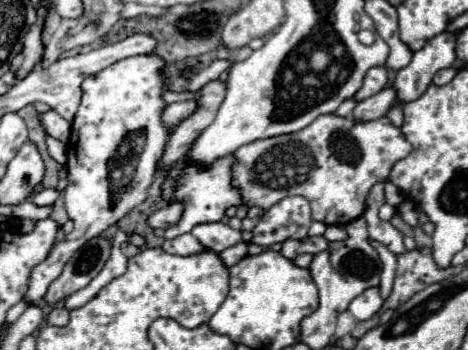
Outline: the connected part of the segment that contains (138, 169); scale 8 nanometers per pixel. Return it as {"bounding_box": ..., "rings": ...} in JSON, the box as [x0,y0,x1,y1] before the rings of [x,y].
{"bounding_box":[25,55,169,305],"rings":[[[159,55],[121,59],[103,71],[89,75],[81,89],[81,105],[71,123],[71,137],[67,141],[69,185],[63,193],[73,231],[63,241],[55,243],[49,257],[31,271],[29,289],[25,293],[29,305],[43,299],[47,285],[59,277],[75,249],[83,247],[89,239],[99,237],[107,227],[115,225],[145,201],[169,137],[169,129],[161,119],[163,109],[167,107],[163,101],[167,83],[165,61]]]}

